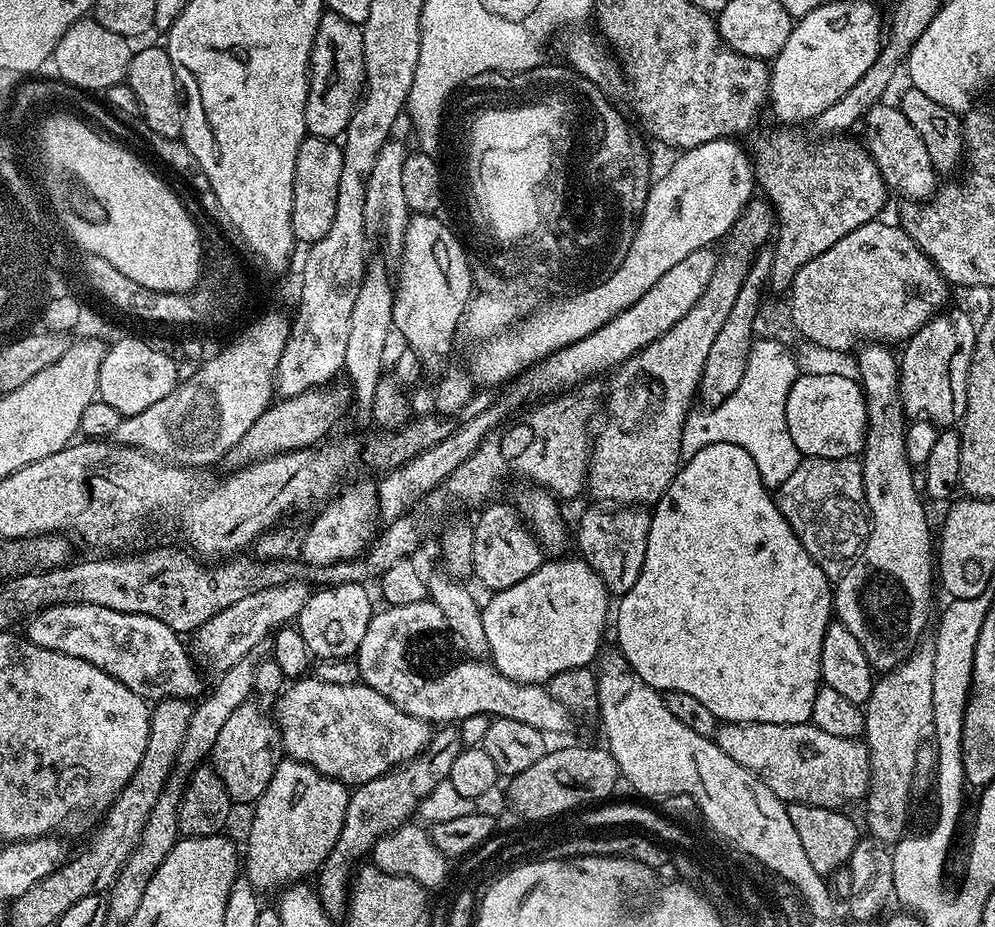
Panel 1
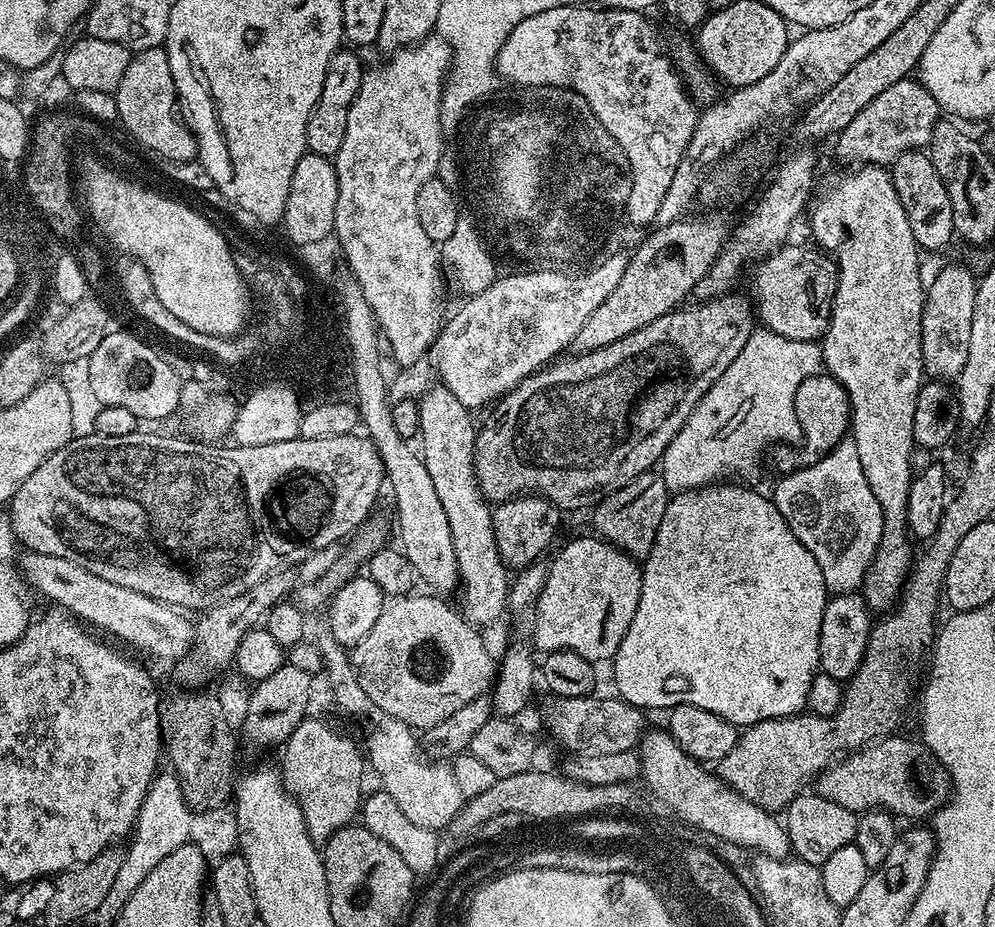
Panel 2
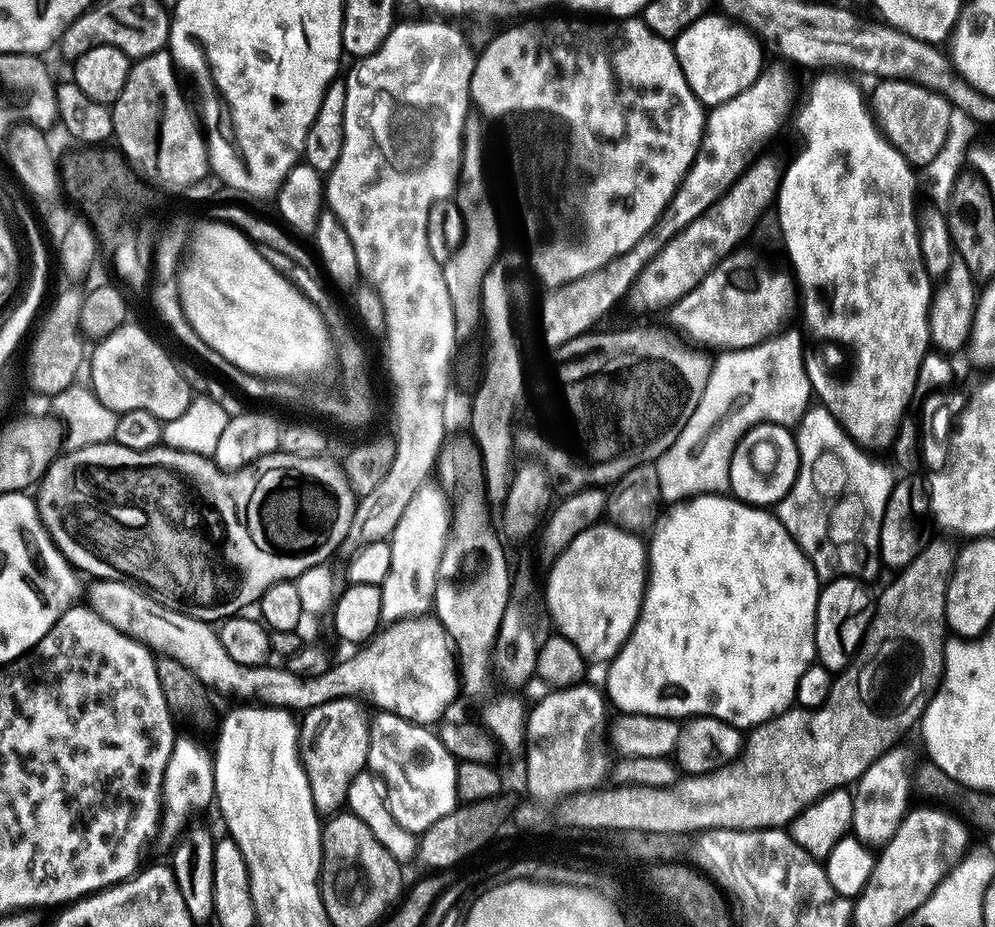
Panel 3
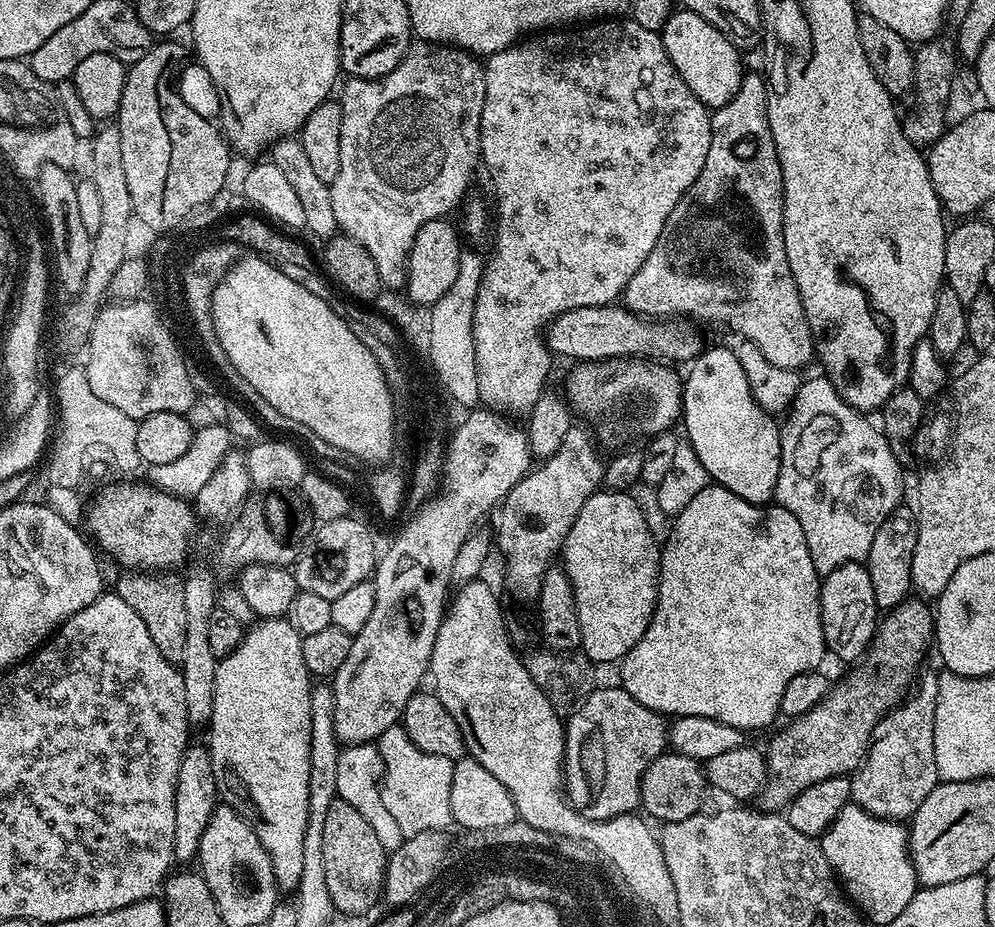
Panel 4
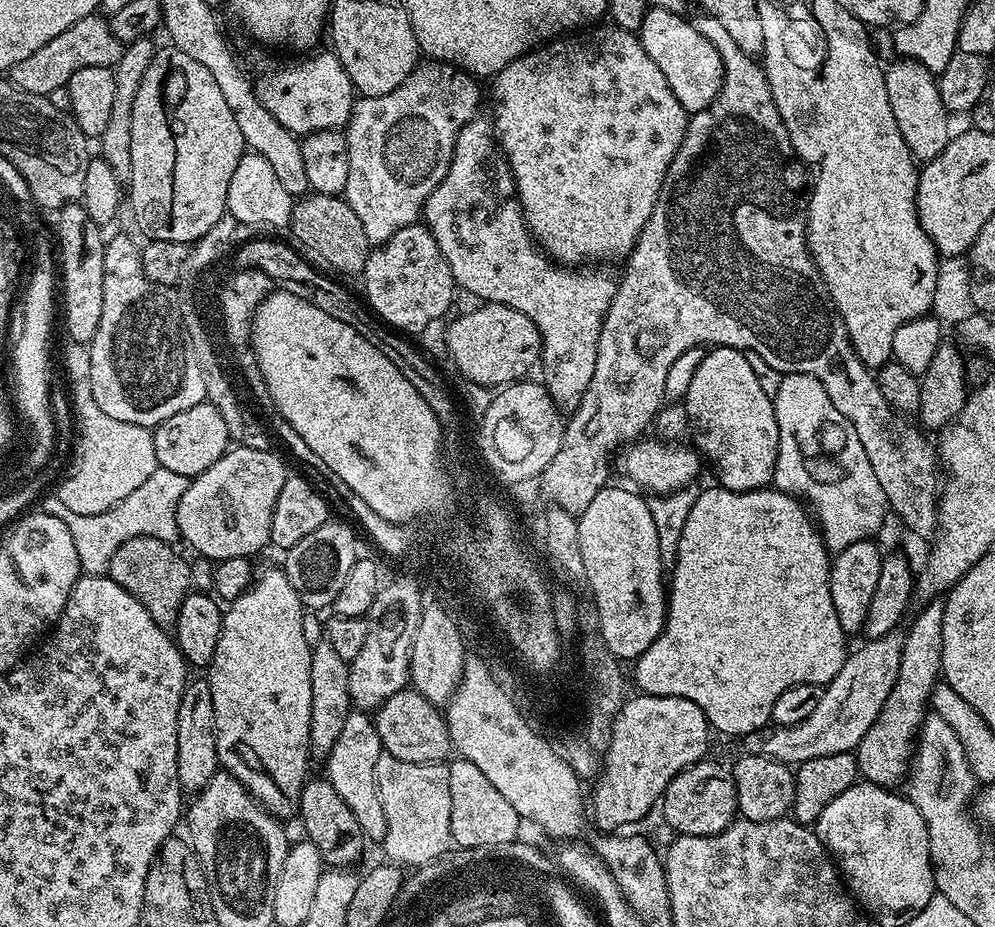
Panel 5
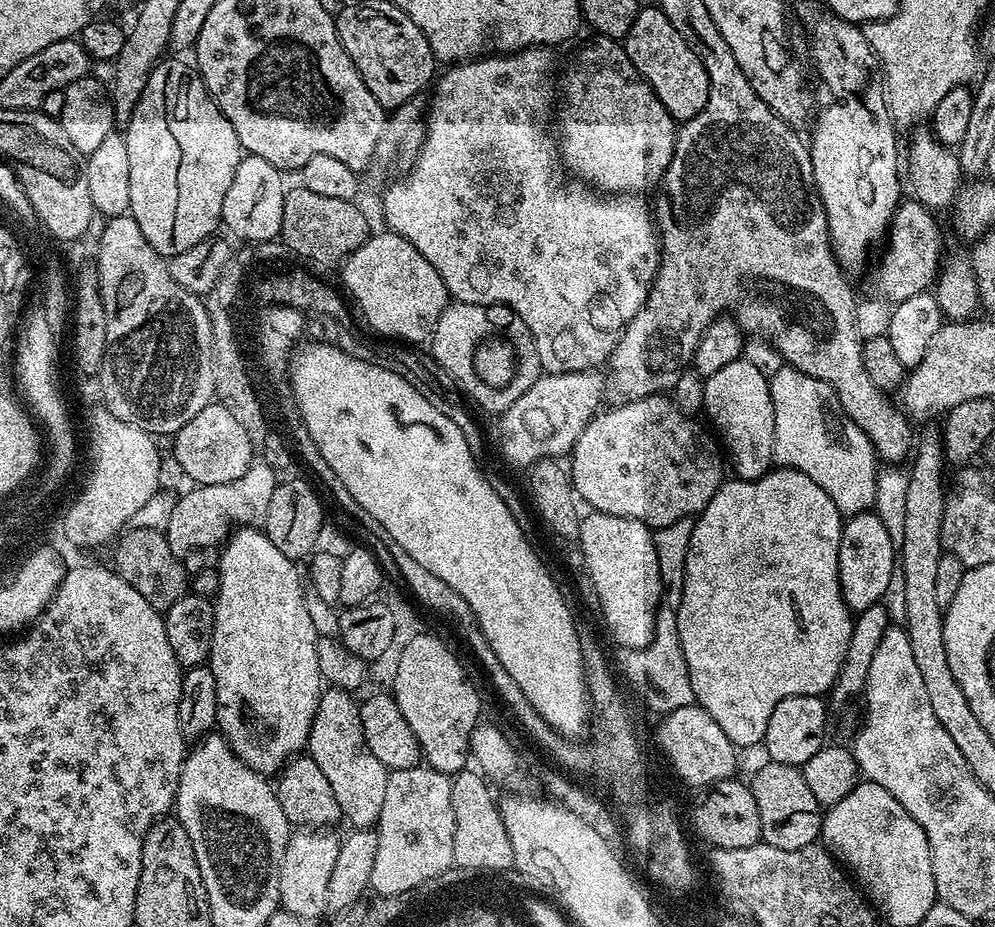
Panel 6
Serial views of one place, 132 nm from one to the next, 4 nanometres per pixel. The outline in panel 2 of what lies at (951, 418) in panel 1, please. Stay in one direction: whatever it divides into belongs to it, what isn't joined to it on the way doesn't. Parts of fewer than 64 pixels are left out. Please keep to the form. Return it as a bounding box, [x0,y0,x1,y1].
[922,264,978,378]

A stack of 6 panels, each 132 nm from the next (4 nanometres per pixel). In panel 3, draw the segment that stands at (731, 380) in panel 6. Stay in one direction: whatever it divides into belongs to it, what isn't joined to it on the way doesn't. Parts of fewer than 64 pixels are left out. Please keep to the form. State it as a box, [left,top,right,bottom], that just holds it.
[731,424,800,507]

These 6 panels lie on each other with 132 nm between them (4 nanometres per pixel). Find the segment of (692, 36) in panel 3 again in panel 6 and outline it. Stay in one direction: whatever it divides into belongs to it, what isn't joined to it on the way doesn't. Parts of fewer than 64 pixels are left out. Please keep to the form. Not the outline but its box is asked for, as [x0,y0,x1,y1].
[622,6,708,122]

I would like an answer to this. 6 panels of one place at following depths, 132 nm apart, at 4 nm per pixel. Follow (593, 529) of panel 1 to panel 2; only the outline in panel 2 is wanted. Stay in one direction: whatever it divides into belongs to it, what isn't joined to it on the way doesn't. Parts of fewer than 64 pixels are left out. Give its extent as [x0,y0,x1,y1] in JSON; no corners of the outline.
[591,471,669,558]

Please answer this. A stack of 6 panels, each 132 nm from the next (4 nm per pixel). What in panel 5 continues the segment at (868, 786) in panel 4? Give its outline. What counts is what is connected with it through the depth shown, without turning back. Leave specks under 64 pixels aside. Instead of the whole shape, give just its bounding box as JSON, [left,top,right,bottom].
[854,600,944,788]

